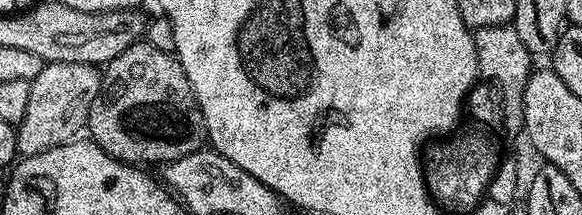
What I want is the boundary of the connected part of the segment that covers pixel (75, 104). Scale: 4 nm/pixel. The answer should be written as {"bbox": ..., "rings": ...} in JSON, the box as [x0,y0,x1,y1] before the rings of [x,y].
{"bbox":[16,62,102,158],"rings":[[[50,62],[30,82],[26,116],[16,127],[16,153],[20,158],[38,156],[50,148],[73,141],[88,124],[88,113],[100,91],[102,74],[97,67],[77,62]]]}

